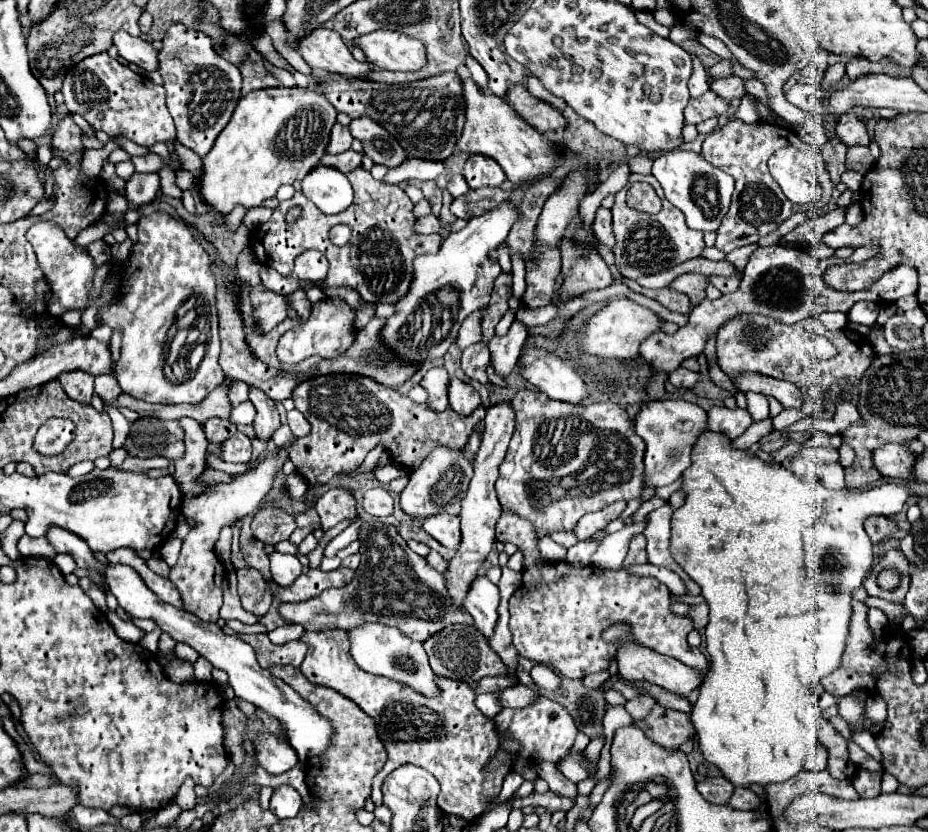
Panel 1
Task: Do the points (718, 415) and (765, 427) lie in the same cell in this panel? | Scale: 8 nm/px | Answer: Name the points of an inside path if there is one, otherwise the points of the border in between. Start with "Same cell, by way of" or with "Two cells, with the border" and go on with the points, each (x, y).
Two cells, with the border (732, 441), (735, 440), (735, 438), (741, 436), (741, 434), (744, 434), (749, 429), (749, 426), (751, 426), (751, 424), (753, 423)

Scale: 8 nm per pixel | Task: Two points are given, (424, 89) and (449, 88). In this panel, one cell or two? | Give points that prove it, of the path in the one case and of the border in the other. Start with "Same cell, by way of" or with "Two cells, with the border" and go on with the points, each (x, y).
Same cell, by way of (436, 93)

